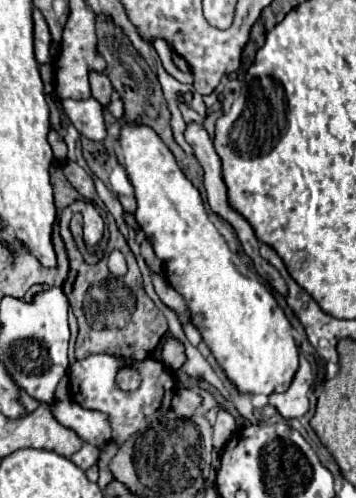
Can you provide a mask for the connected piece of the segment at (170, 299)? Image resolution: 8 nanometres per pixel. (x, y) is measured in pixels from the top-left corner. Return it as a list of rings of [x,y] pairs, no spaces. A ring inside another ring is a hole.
[[[151,273],[151,281],[153,281],[153,287],[155,287],[155,293],[159,295],[159,299],[177,313],[181,325],[183,325],[183,331],[189,339],[191,345],[197,345],[201,341],[201,335],[199,331],[193,327],[191,323],[191,317],[189,317],[189,307],[185,303],[185,299],[167,283],[167,279],[163,275],[157,275],[157,273]]]

